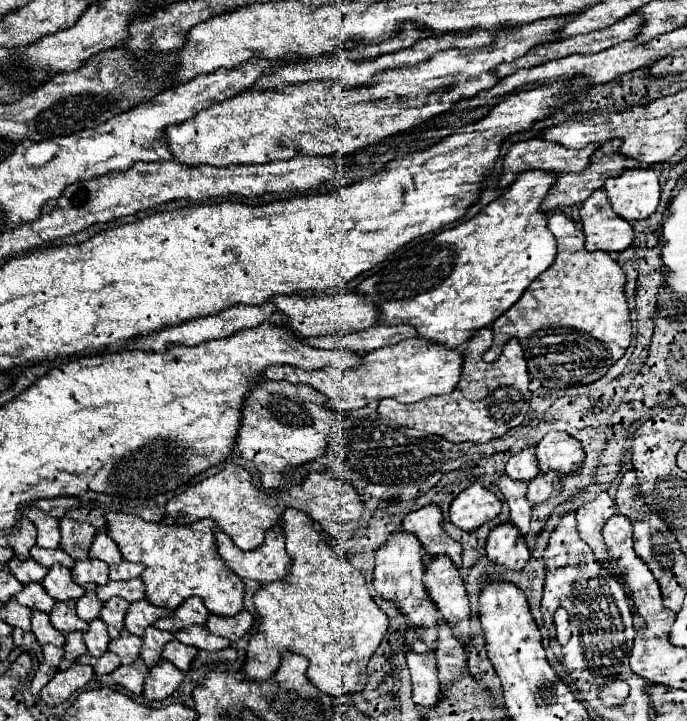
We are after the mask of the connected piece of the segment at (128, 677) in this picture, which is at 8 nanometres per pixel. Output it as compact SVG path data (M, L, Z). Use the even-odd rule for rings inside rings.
M138 658L134 664L120 666L120 668L116 668L114 672L110 672L106 676L98 676L96 680L100 684L106 684L106 686L122 686L132 694L142 694L146 676L148 676L148 668L146 668L144 660Z

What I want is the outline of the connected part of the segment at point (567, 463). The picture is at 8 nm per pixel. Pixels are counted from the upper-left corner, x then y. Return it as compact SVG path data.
M552 430L536 446L536 458L542 472L556 470L562 476L572 476L582 468L586 452L572 436Z

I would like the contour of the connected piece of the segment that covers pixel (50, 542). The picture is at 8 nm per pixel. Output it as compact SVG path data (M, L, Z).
M28 508L24 512L24 516L36 524L38 528L38 546L42 548L58 548L60 544L60 528L58 528L58 520L44 514L38 508Z

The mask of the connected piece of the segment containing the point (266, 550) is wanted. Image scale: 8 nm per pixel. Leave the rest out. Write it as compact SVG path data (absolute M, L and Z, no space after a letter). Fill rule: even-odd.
M218 530L216 548L228 568L240 578L268 584L282 580L282 576L290 572L290 556L284 550L284 534L280 530L268 530L262 546L252 552L242 552L224 532Z

